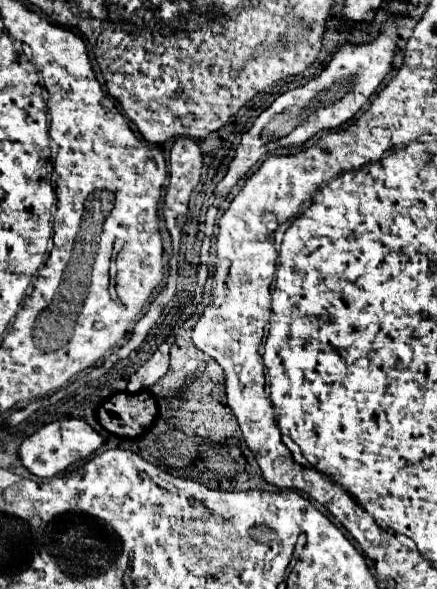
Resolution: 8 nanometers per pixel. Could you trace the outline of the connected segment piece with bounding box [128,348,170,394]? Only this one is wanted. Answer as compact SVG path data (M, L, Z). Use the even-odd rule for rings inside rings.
M158 348L152 358L130 376L128 380L128 392L142 392L144 388L154 386L166 372L170 370L170 350Z

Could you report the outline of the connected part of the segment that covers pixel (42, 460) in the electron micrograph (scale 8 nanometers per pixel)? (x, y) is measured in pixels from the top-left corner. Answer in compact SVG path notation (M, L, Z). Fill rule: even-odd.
M76 418L58 420L58 422L50 422L46 426L42 426L38 432L34 432L30 438L26 438L20 446L20 458L22 458L22 464L32 474L36 474L40 478L50 478L50 476L64 472L74 462L88 458L102 444L104 444L102 436L84 420L76 420Z

